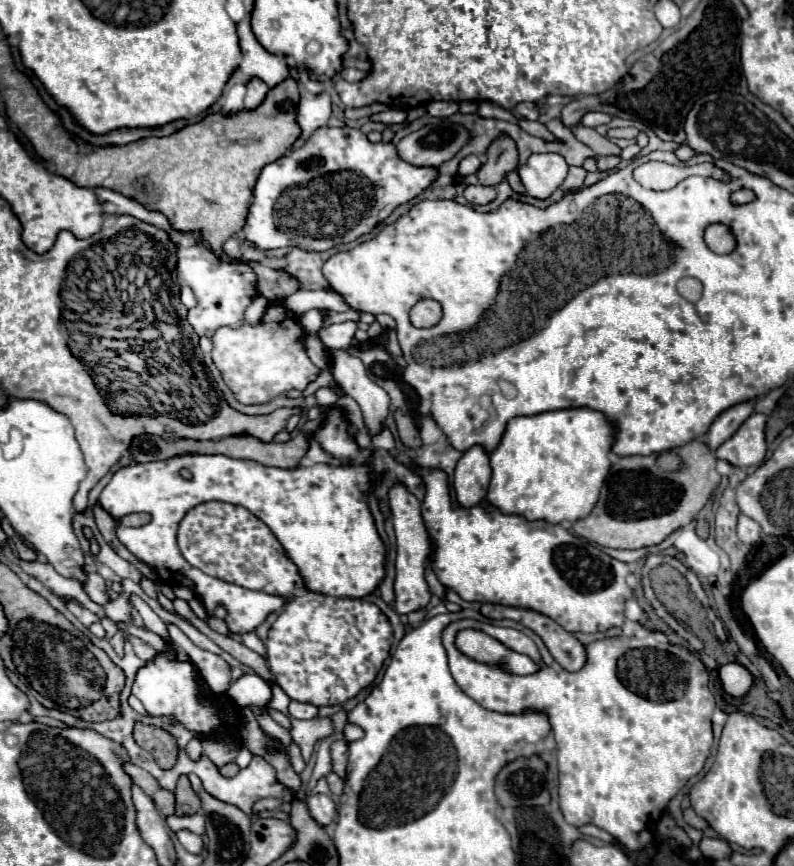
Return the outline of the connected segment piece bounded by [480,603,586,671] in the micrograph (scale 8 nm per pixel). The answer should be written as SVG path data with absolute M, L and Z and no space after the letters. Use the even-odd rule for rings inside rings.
M484 603L480 607L480 613L488 619L512 619L532 629L544 641L556 663L566 671L578 671L586 663L584 645L572 633L568 633L556 621L552 621L542 613L536 613L532 609L516 609L492 603Z

